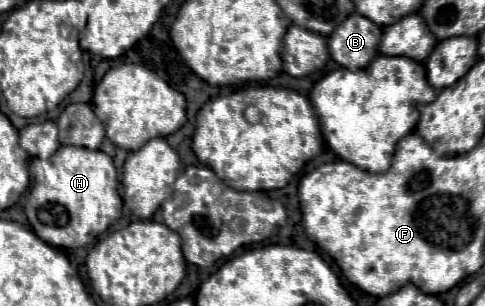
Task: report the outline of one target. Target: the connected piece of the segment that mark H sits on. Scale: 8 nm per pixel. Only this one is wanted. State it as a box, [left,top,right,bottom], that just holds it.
[26,147,122,249]

